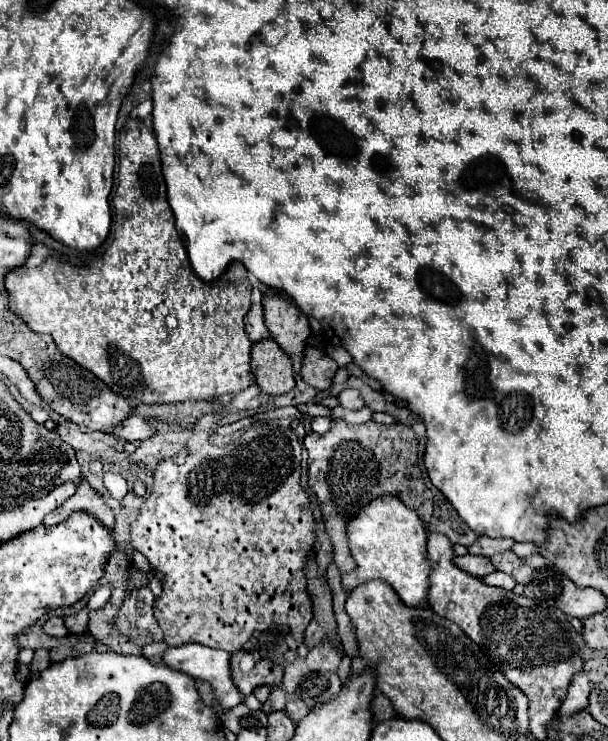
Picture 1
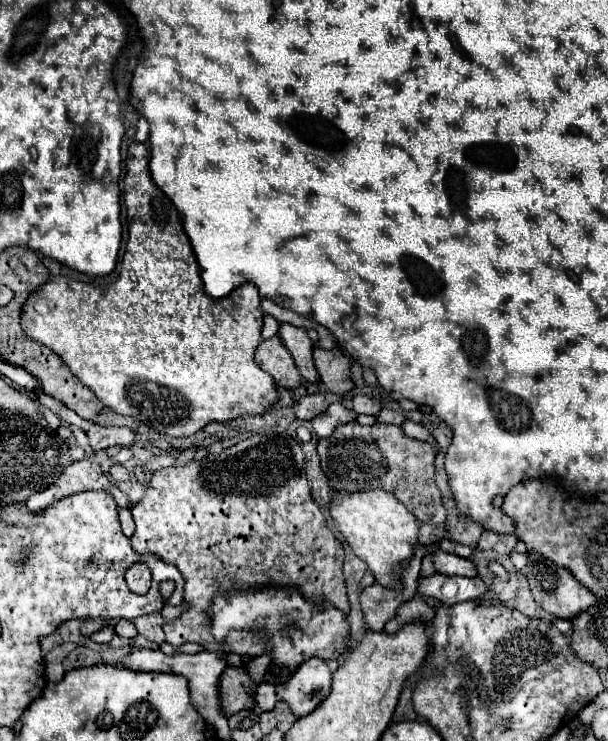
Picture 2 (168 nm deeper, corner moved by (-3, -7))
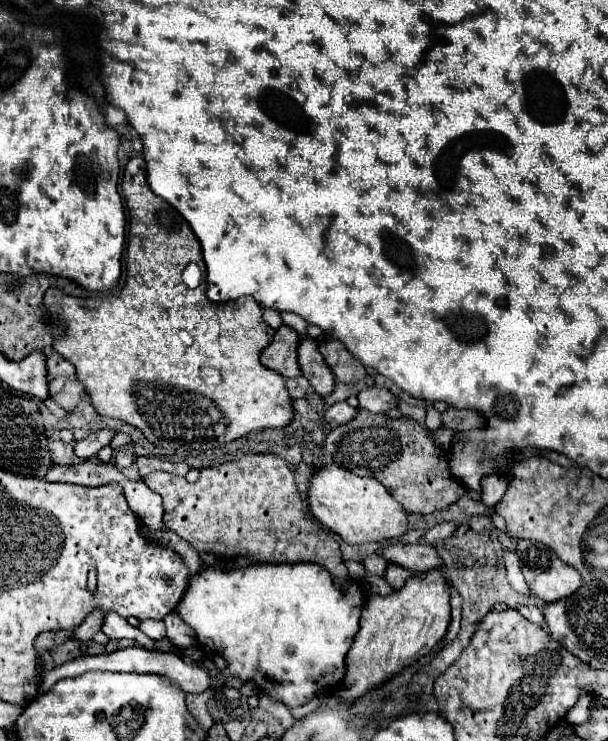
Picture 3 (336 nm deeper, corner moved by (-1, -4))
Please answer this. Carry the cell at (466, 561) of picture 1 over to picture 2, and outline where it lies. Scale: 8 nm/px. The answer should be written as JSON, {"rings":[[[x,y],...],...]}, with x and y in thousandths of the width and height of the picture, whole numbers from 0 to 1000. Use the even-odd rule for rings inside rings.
{"rings":[[[717,744],[711,749],[711,762],[717,773],[727,776],[757,776],[757,779],[783,779],[783,765],[753,749],[743,746],[730,746],[730,744]]]}

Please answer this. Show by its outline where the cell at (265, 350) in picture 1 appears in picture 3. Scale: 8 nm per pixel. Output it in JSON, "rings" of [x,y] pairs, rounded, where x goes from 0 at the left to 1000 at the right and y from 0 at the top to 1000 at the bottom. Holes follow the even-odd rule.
{"rings":[[[461,440],[447,456],[447,462],[431,472],[428,478],[428,489],[464,505],[470,513],[474,510],[487,510],[493,507],[493,497],[490,497],[490,462],[493,453],[487,445],[480,445],[477,440]]]}

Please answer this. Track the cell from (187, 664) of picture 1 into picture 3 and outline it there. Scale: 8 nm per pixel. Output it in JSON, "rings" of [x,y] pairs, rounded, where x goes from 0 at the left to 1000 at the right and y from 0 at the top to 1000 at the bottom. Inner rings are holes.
{"rings":[[[214,872],[204,877],[191,877],[184,883],[168,883],[168,885],[135,885],[125,891],[115,891],[102,899],[86,901],[82,907],[72,910],[72,920],[69,928],[72,934],[82,931],[99,915],[112,915],[112,912],[132,912],[145,904],[178,904],[178,907],[227,907],[227,910],[263,910],[280,915],[289,926],[296,926],[306,937],[329,937],[336,931],[345,928],[345,915],[339,910],[339,904],[326,896],[306,896],[293,883],[286,880],[260,880],[260,877],[243,877],[237,872]]]}

